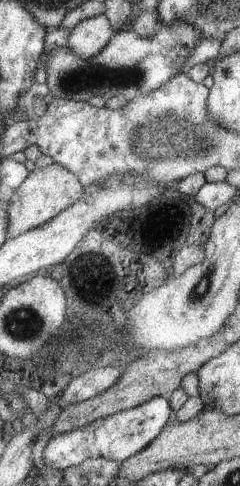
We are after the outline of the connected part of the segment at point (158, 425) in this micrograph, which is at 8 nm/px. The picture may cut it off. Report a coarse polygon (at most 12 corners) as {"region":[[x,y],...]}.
{"region":[[167,397],[51,434],[44,464],[122,463],[172,420]]}

